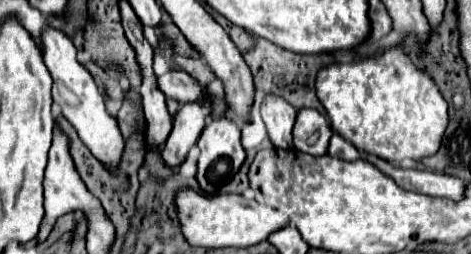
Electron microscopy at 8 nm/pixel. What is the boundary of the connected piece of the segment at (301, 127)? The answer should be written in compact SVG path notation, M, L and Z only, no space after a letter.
M314 109L298 111L294 125L294 147L302 153L310 153L314 157L326 155L326 147L330 143L332 129L326 123L326 117Z

